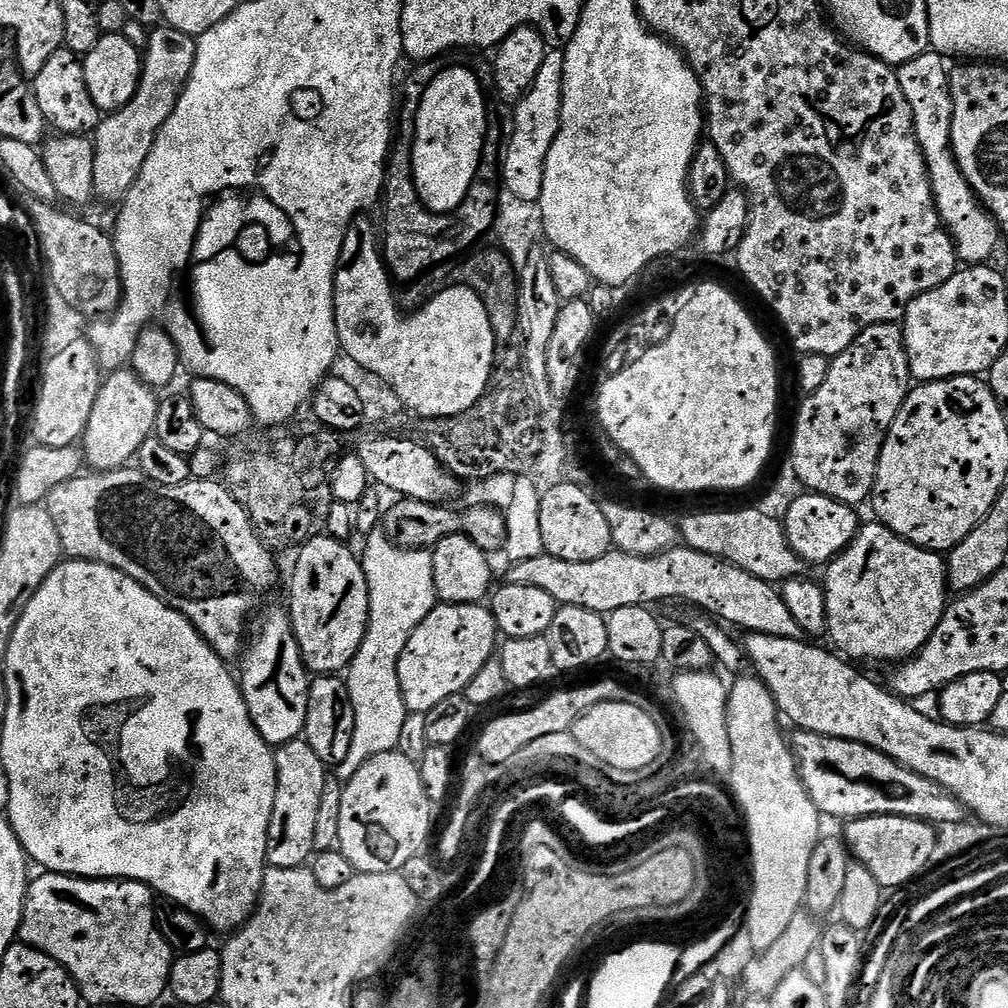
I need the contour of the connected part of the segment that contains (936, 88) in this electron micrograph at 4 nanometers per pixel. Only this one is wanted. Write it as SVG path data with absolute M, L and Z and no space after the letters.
M929 50L922 53L918 58L899 65L896 77L902 86L902 94L906 94L906 102L910 102L916 141L920 143L920 149L928 167L928 177L932 183L936 209L940 211L940 220L944 223L945 230L952 236L952 242L956 246L956 255L965 265L984 266L991 261L988 259L999 250L1002 237L995 218L988 213L984 203L976 197L976 192L962 174L956 156L952 152L952 95L948 89L950 72L947 67L944 69L944 64L946 64L945 57L935 50Z

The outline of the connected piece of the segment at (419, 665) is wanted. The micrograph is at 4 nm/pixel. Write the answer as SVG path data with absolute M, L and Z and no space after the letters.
M437 603L426 618L410 634L410 642L406 642L406 650L402 650L402 658L398 658L398 686L402 690L402 698L407 706L409 713L426 713L434 710L438 702L445 698L458 696L463 693L466 686L470 686L470 678L486 666L486 662L493 659L494 653L498 648L498 629L496 620L492 617L491 607L479 604L446 604Z

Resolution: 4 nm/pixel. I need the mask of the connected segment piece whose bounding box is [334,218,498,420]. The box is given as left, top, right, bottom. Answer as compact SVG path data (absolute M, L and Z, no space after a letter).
M364 219L353 220L346 230L340 263L336 266L334 314L343 355L366 366L370 374L378 374L378 378L382 378L382 382L391 388L393 397L399 403L401 400L417 417L433 420L470 410L470 406L474 406L474 402L478 402L478 398L482 398L484 391L490 387L494 365L497 363L496 335L490 326L486 306L482 306L482 298L472 288L448 286L421 312L403 316L396 309L396 296L392 293L394 280L382 259L377 233L376 236L372 233L371 222Z

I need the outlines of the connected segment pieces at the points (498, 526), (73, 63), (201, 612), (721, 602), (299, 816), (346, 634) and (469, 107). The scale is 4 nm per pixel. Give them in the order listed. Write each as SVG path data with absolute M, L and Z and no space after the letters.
M400 498L397 504L387 509L382 521L382 531L388 541L399 548L409 550L431 550L437 542L450 534L462 534L470 538L486 553L495 554L507 546L507 518L499 508L491 508L488 504L476 504L473 508L464 508L455 512L452 506L427 504L421 500Z
M62 46L54 54L50 54L46 66L38 70L30 87L38 98L38 106L42 109L44 121L49 129L65 136L88 136L95 133L100 125L102 113L94 104L89 87L86 86L84 61L81 57L75 56L70 49Z
M136 466L115 468L109 472L92 470L87 474L78 475L70 482L58 486L50 493L46 501L50 518L54 518L54 526L58 526L58 538L64 547L64 556L74 560L89 560L90 562L105 564L122 574L126 574L130 578L134 578L134 582L138 582L143 588L150 590L150 594L154 594L159 600L166 602L166 606L178 610L178 614L182 614L199 630L205 642L225 662L233 662L232 660L239 661L246 647L246 632L244 636L244 627L248 624L248 615L252 611L255 613L265 603L263 600L267 598L268 591L276 584L276 560L272 557L275 555L260 540L260 536L254 530L254 526L250 522L246 510L232 497L228 487L216 478L193 478L182 486L162 486L160 483L146 478L146 474Z
M687 546L667 548L665 552L653 556L639 556L613 550L602 554L602 558L594 558L594 562L562 562L562 558L543 554L513 563L508 569L510 570L506 576L507 583L514 586L538 586L538 590L546 590L546 594L550 594L550 598L554 598L560 606L569 604L582 610L607 614L614 610L622 610L622 606L657 606L656 604L662 603L663 600L685 600L688 604L697 604L701 613L733 629L745 628L745 633L748 634L757 632L763 636L791 640L799 640L802 636L798 622L794 622L790 609L780 597L777 585L767 584L762 578L754 578L754 574L746 574L746 570L734 566L729 560L722 560L718 556L711 556Z
M301 738L279 745L275 749L276 757L276 793L274 794L274 814L270 814L270 830L266 842L268 864L273 868L303 868L311 861L314 853L314 830L317 829L318 808L321 805L323 783L329 773L326 765L314 750L310 750L308 741Z
M321 534L300 545L292 568L292 633L300 647L300 657L309 673L316 676L340 674L358 654L368 632L368 583L361 557L348 549L349 545L333 536Z
M448 68L445 72L437 71L428 82L426 94L420 99L418 114L416 115L416 137L412 147L412 177L416 183L416 193L420 195L422 203L432 212L454 213L456 208L464 206L464 200L472 190L472 185L476 183L480 175L480 162L484 158L484 141L488 138L490 119L488 120L488 104L484 101L484 88L480 85L480 80L468 68Z

